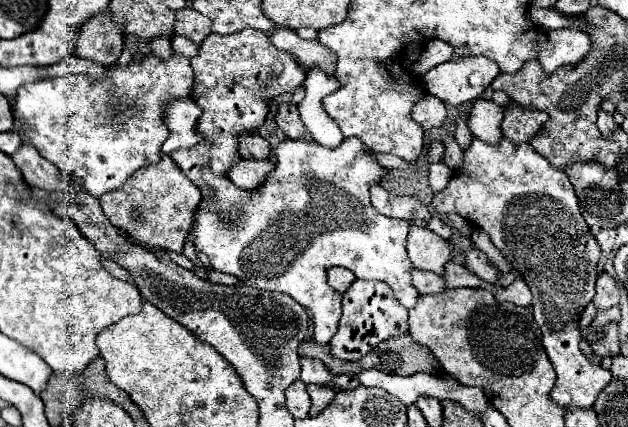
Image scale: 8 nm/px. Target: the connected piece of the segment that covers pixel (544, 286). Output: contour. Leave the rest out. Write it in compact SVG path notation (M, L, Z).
M474 138L472 144L464 150L464 162L462 162L462 166L454 171L453 176L448 182L448 186L446 186L440 194L434 194L430 208L434 208L434 212L436 212L438 216L446 216L446 214L450 214L450 212L456 212L456 214L460 214L462 218L466 218L468 222L472 222L476 228L484 230L484 232L490 236L490 240L494 242L494 246L504 254L504 258L506 258L506 260L510 262L510 266L514 268L514 272L518 272L518 274L522 276L522 280L528 284L528 288L530 288L530 292L532 292L532 308L534 308L532 314L534 314L534 320L536 320L536 324L540 326L540 332L542 332L542 346L544 346L544 350L546 350L546 354L548 354L548 358L550 358L550 362L552 362L552 366L554 366L554 370L556 370L556 386L554 386L554 390L552 390L552 400L558 402L560 406L576 406L576 408L584 408L584 410L586 410L586 408L592 408L592 404L594 404L594 400L596 400L600 388L604 388L604 384L608 384L608 380L612 380L610 370L606 370L606 368L600 366L600 364L594 364L590 358L586 358L586 356L580 352L580 346L578 346L580 340L582 340L580 330L578 330L578 320L580 320L584 308L588 306L588 302L594 298L594 284L596 284L596 278L598 278L600 244L596 242L596 238L592 236L592 232L590 232L586 220L584 220L582 214L580 214L578 198L576 198L576 194L574 194L574 190L572 190L572 184L570 184L568 176L564 174L564 170L554 168L544 156L540 156L540 154L538 154L532 146L528 146L528 144L514 144L514 142L506 140L506 138L502 138L498 144L486 144L486 142L478 140L478 138Z

